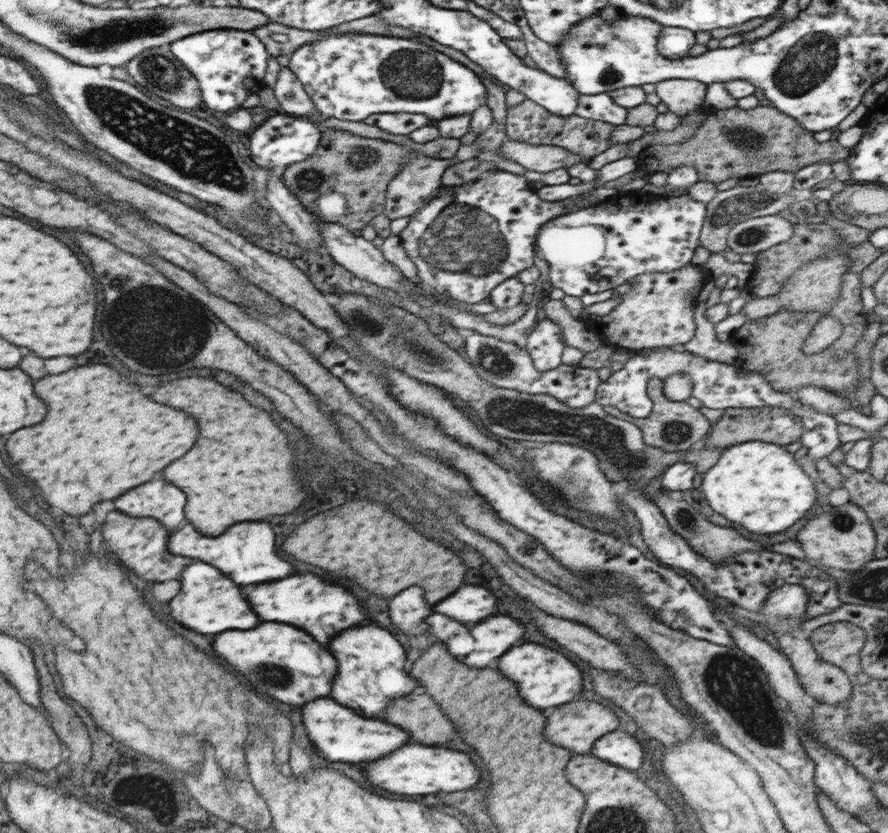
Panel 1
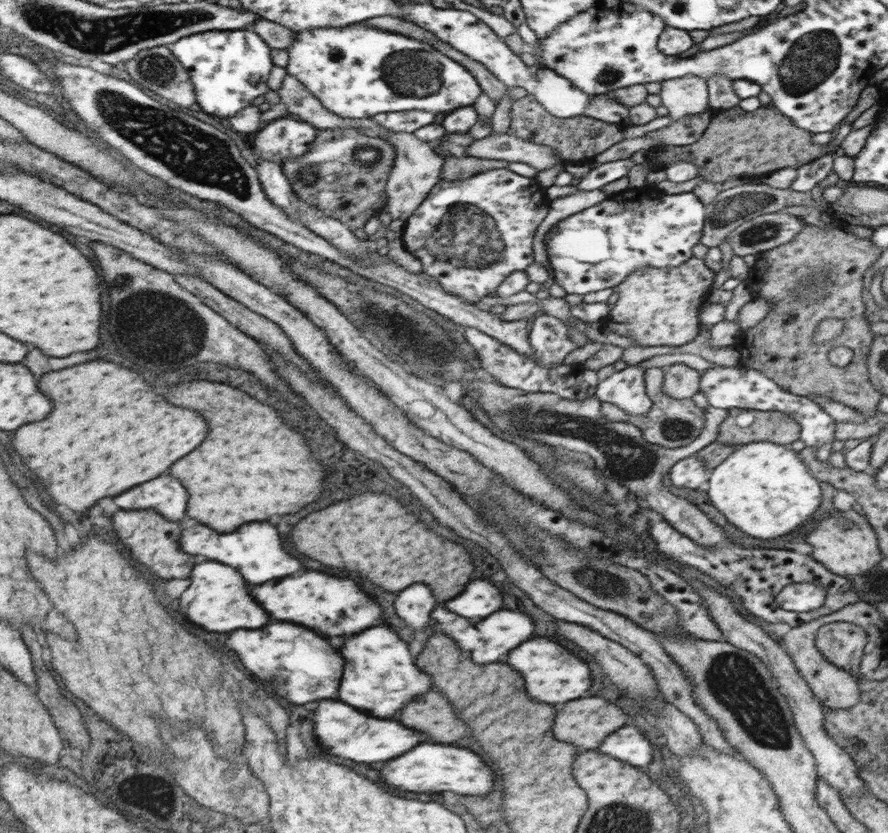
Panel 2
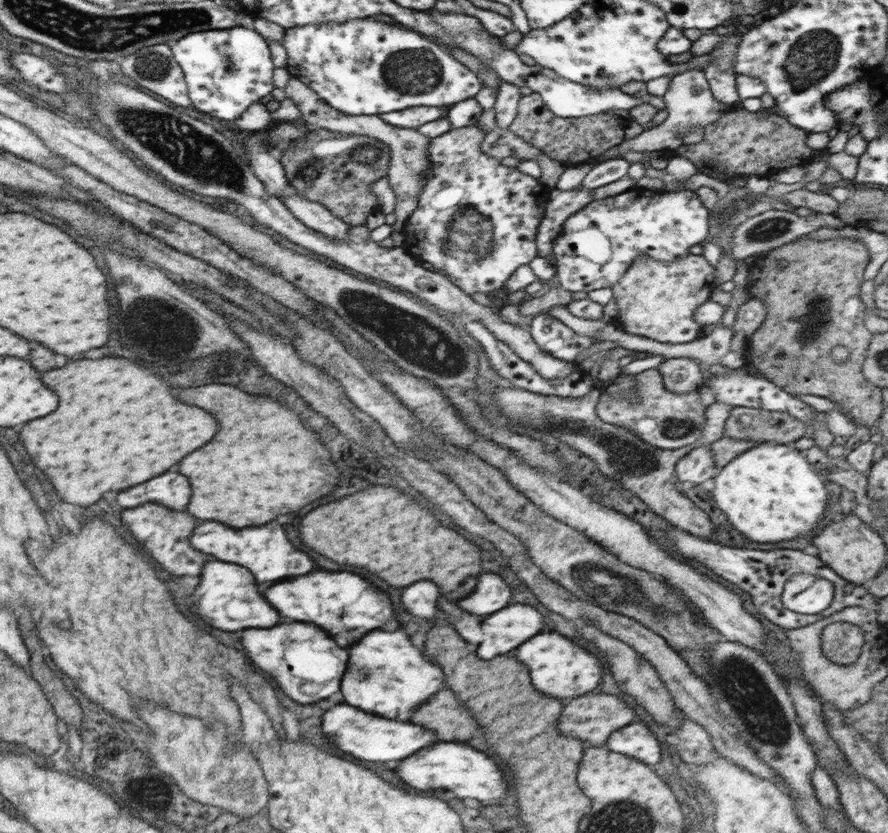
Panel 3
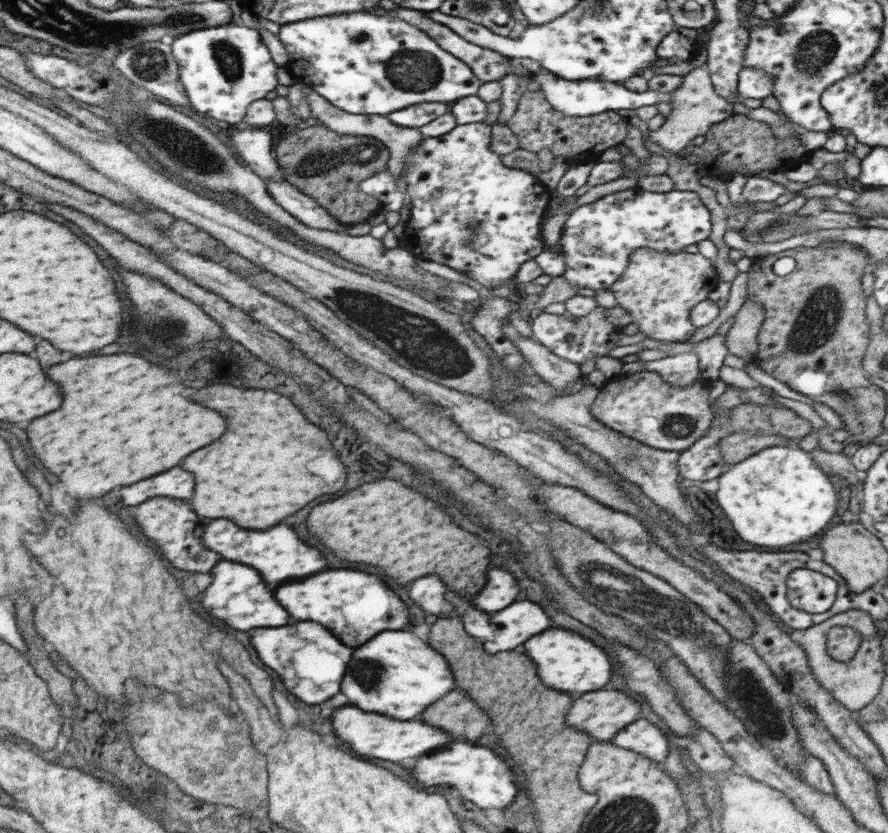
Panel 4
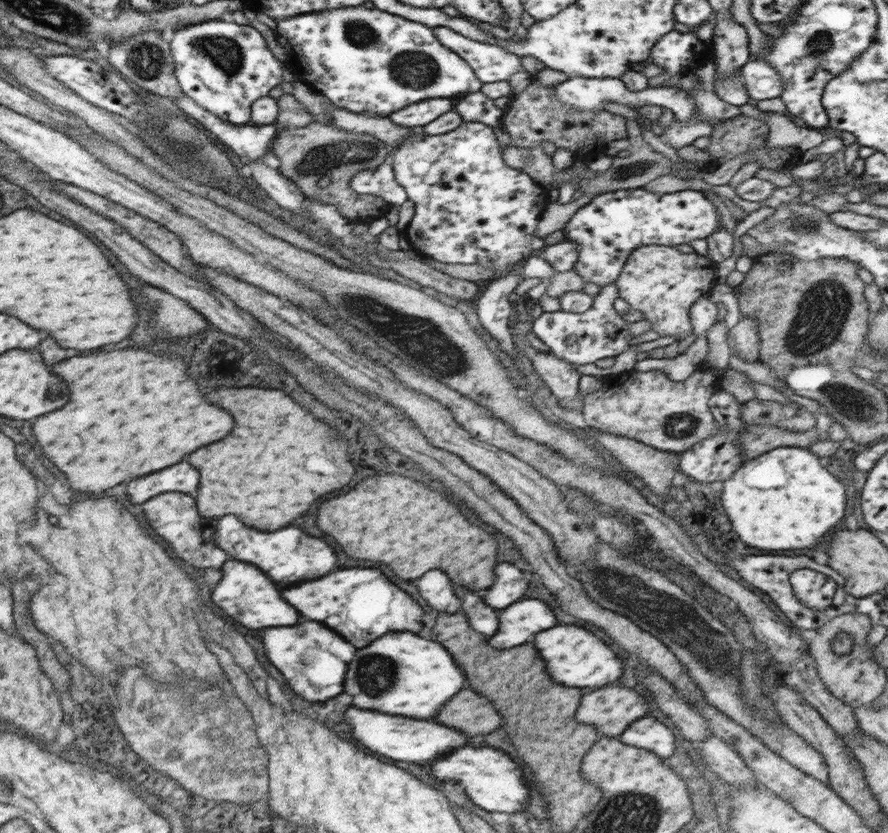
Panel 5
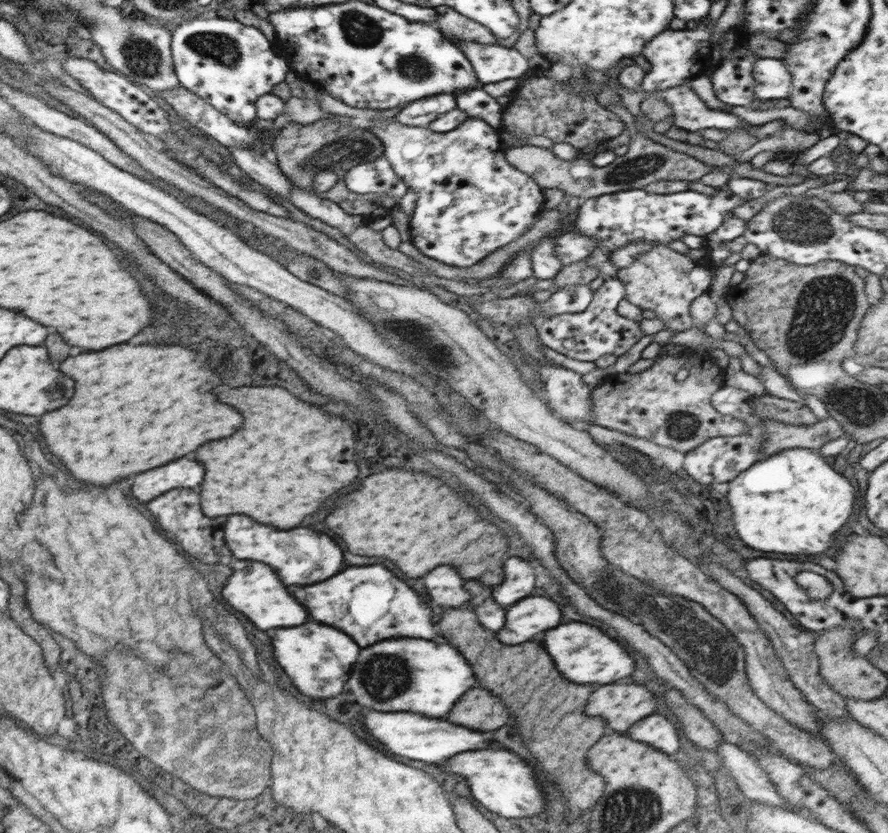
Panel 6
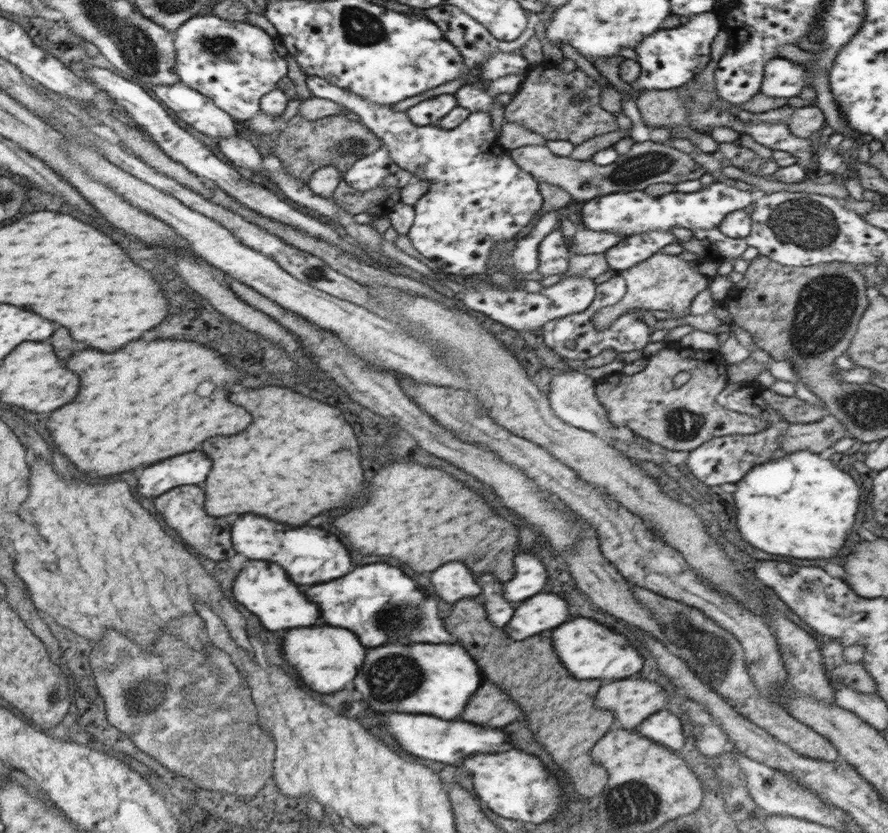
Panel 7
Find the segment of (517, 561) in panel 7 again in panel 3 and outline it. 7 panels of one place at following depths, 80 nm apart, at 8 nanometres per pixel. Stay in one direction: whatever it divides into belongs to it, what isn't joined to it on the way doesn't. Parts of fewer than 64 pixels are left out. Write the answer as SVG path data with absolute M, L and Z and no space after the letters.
M482 572L473 588L457 605L476 616L485 617L508 606L511 588L501 576L492 572Z

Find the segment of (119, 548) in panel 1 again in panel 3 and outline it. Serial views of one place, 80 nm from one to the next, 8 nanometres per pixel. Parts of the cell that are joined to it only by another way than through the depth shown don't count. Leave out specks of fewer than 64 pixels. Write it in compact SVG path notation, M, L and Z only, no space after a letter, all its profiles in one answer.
M148 504L136 510L124 510L122 524L130 530L136 542L152 556L152 560L156 560L158 566L170 574L196 576L200 574L200 568L204 566L204 562L208 562L208 554L200 554L198 550L190 548L188 538L196 526L194 526L194 518L186 512L170 512L164 506Z

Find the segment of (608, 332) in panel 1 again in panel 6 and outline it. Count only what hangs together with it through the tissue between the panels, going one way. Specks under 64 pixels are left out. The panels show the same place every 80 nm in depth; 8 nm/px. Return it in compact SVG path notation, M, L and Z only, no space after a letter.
M658 244L650 252L639 254L627 267L617 270L615 283L624 288L625 299L641 310L656 312L658 319L665 322L665 329L682 332L693 326L689 313L695 298L711 288L714 274L708 259L693 259L688 254L674 252L667 245Z

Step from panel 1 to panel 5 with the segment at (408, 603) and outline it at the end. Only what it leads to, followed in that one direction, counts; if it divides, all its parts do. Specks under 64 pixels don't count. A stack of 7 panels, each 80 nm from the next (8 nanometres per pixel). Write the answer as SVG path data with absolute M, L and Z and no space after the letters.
M430 570L416 582L418 596L434 610L448 613L460 611L461 600L454 594L454 584L440 570Z

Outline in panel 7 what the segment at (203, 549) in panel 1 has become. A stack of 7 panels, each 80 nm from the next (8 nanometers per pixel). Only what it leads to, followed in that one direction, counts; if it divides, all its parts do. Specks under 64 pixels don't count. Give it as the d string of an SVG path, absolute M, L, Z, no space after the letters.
M244 514L232 524L230 536L232 536L232 546L236 548L238 554L244 554L250 560L268 560L280 564L290 576L290 580L296 584L328 582L344 576L348 570L354 568L344 544L332 534L324 536L324 530L320 528L310 528L310 526L288 528L284 524L254 514Z

